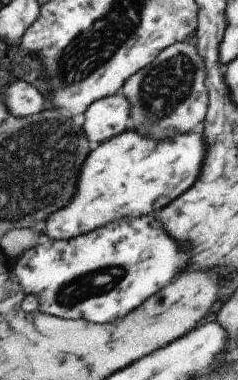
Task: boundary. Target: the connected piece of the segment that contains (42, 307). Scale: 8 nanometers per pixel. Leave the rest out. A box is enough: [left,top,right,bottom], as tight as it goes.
[16,215,191,323]

